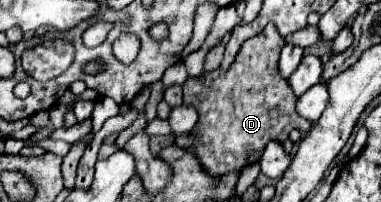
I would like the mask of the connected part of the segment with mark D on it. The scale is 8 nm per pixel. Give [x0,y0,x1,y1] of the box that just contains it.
[175,25,312,175]

